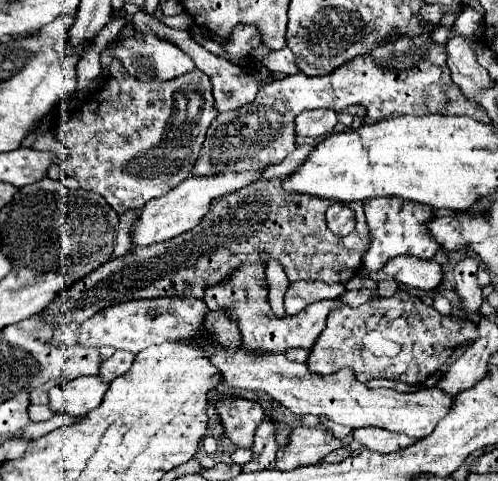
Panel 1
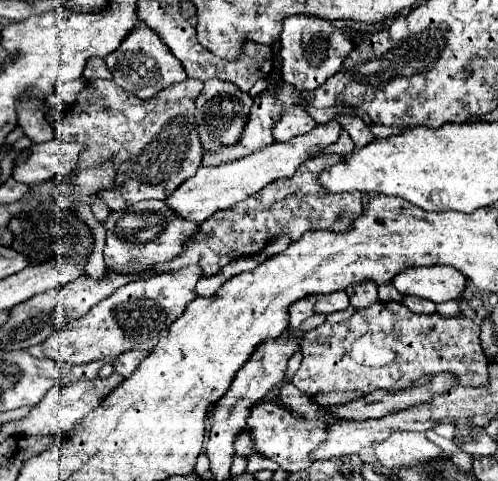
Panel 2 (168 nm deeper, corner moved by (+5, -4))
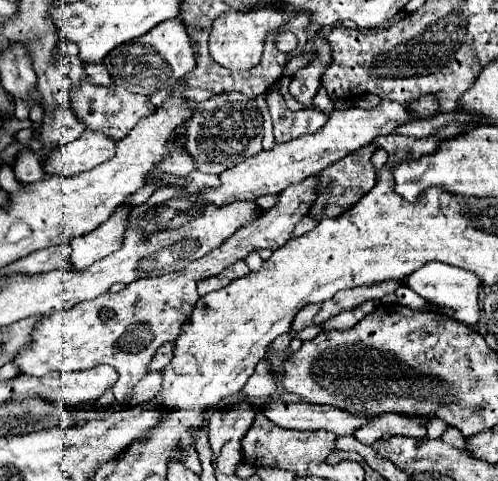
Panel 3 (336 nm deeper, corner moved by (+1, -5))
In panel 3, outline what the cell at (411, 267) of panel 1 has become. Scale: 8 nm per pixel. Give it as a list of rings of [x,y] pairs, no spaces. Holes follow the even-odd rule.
[[[428,263],[420,271],[412,273],[408,277],[408,287],[412,287],[418,295],[422,295],[426,301],[432,301],[440,307],[454,309],[454,319],[472,327],[480,319],[480,307],[478,307],[478,287],[480,287],[480,277],[472,275],[472,271],[460,271],[458,267],[446,265],[446,263]]]

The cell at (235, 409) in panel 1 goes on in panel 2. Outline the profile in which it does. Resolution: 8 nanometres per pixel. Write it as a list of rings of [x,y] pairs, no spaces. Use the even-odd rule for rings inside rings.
[[[248,430],[240,432],[238,438],[236,438],[236,454],[240,456],[250,456],[254,454],[256,450],[252,450],[252,438],[248,438]]]

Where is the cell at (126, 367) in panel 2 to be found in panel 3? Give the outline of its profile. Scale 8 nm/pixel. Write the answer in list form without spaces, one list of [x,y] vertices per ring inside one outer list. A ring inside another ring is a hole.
[[[164,343],[154,355],[154,359],[150,363],[150,371],[162,371],[170,363],[172,355],[174,355],[174,343]]]

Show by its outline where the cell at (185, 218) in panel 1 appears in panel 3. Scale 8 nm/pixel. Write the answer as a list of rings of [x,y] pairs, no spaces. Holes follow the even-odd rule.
[[[422,95],[420,99],[416,99],[416,103],[412,103],[412,107],[404,107],[404,105],[392,103],[392,101],[382,101],[380,105],[372,107],[372,109],[350,107],[350,109],[342,109],[342,111],[332,111],[330,119],[324,123],[324,127],[320,127],[320,131],[316,131],[312,135],[302,135],[300,139],[292,139],[288,143],[280,143],[272,151],[260,151],[258,155],[242,161],[240,165],[220,173],[222,185],[218,189],[204,189],[204,191],[200,191],[198,197],[206,199],[210,203],[216,203],[216,205],[228,205],[228,203],[234,203],[240,199],[254,201],[268,193],[278,195],[286,187],[300,183],[302,179],[306,179],[310,175],[320,173],[324,167],[340,161],[348,153],[370,145],[372,139],[376,139],[380,135],[396,133],[396,129],[410,123],[414,119],[414,115],[420,119],[428,119],[428,117],[436,115],[438,111],[440,111],[440,105],[436,103],[436,95]]]

